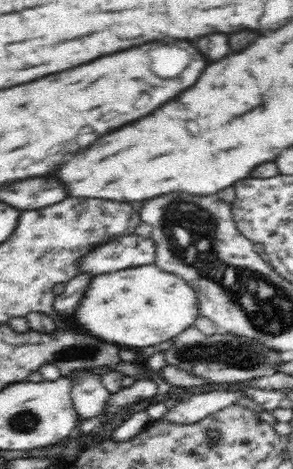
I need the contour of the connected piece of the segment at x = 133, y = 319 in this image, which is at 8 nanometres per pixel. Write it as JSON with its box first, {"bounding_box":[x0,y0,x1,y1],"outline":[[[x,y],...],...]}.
{"bounding_box":[71,264,199,351],"outline":[[[151,264],[92,277],[71,319],[77,328],[89,335],[139,351],[172,337],[177,338],[199,316],[197,292],[180,277]]]}

